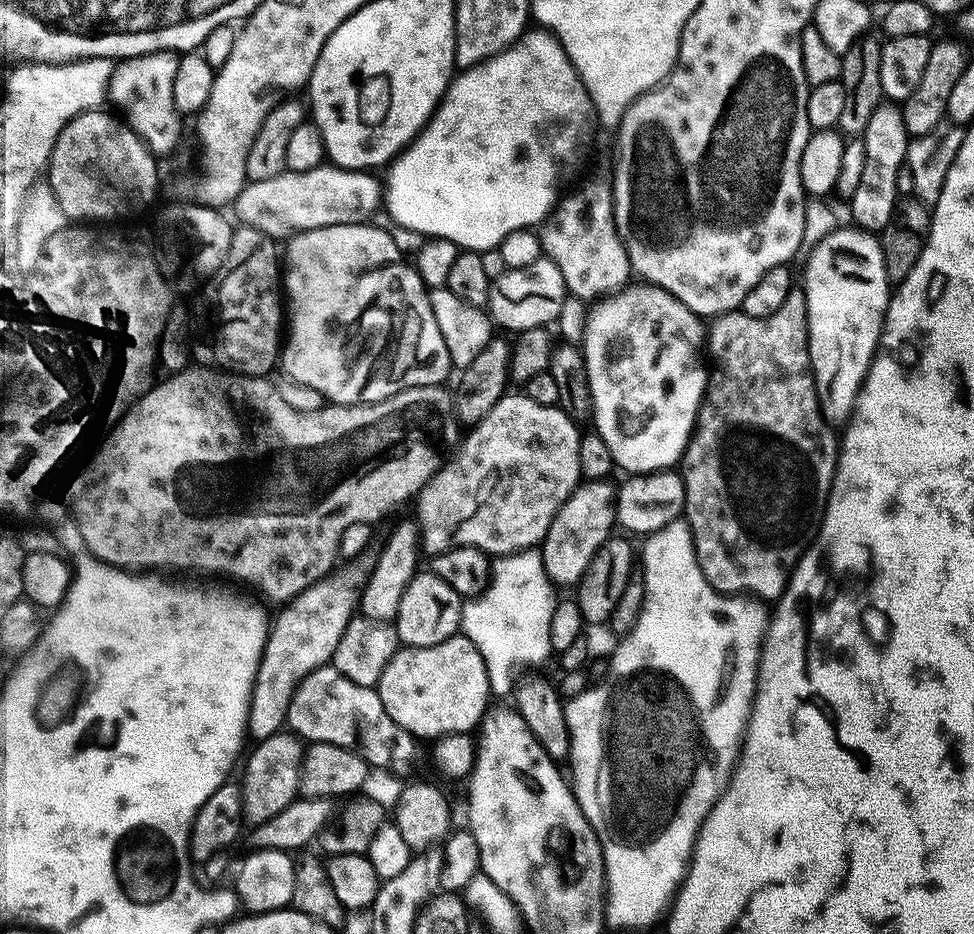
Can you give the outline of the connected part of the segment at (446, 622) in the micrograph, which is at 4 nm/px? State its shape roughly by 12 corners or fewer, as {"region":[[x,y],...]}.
{"region":[[417,571],[398,602],[401,645],[438,646],[461,631],[454,586]]}

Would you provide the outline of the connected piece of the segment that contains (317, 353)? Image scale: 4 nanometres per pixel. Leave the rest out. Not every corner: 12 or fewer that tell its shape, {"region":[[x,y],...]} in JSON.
{"region":[[383,227],[295,233],[282,368],[332,404],[447,381]]}

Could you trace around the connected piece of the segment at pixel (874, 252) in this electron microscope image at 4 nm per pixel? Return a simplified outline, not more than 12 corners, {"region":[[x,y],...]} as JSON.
{"region":[[840,226],[808,253],[820,412],[847,425],[890,281],[875,235]]}

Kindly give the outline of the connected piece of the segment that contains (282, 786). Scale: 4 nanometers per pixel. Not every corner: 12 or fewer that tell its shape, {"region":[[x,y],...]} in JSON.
{"region":[[279,730],[242,779],[244,820],[266,823],[297,799],[306,751]]}

